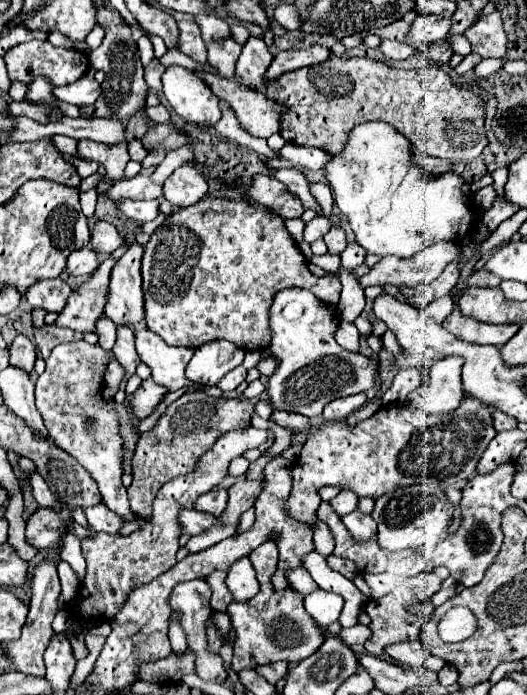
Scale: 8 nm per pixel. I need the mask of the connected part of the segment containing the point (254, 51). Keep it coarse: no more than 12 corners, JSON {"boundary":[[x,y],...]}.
{"boundary":[[263,33],[241,49],[235,81],[261,91],[273,55]]}

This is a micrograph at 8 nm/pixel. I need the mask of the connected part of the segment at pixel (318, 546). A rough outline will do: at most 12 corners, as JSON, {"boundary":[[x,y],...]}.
{"boundary":[[325,523],[315,525],[315,551],[329,557],[335,543]]}

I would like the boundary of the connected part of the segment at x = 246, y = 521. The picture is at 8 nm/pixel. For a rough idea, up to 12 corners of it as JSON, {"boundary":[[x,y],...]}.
{"boundary":[[255,508],[241,515],[235,536],[249,530],[255,521]]}

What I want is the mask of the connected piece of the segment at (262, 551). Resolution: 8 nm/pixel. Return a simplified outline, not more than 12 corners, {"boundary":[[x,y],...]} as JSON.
{"boundary":[[277,545],[249,553],[259,593],[235,601],[233,661],[299,663],[325,641],[303,597],[277,593]]}

